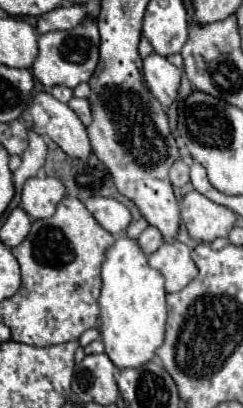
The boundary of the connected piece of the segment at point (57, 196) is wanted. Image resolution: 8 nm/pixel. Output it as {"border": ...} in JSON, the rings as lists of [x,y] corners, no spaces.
{"border":[[[32,177],[24,183],[20,207],[32,219],[48,219],[54,215],[58,201],[66,195],[66,189],[56,177]]]}

